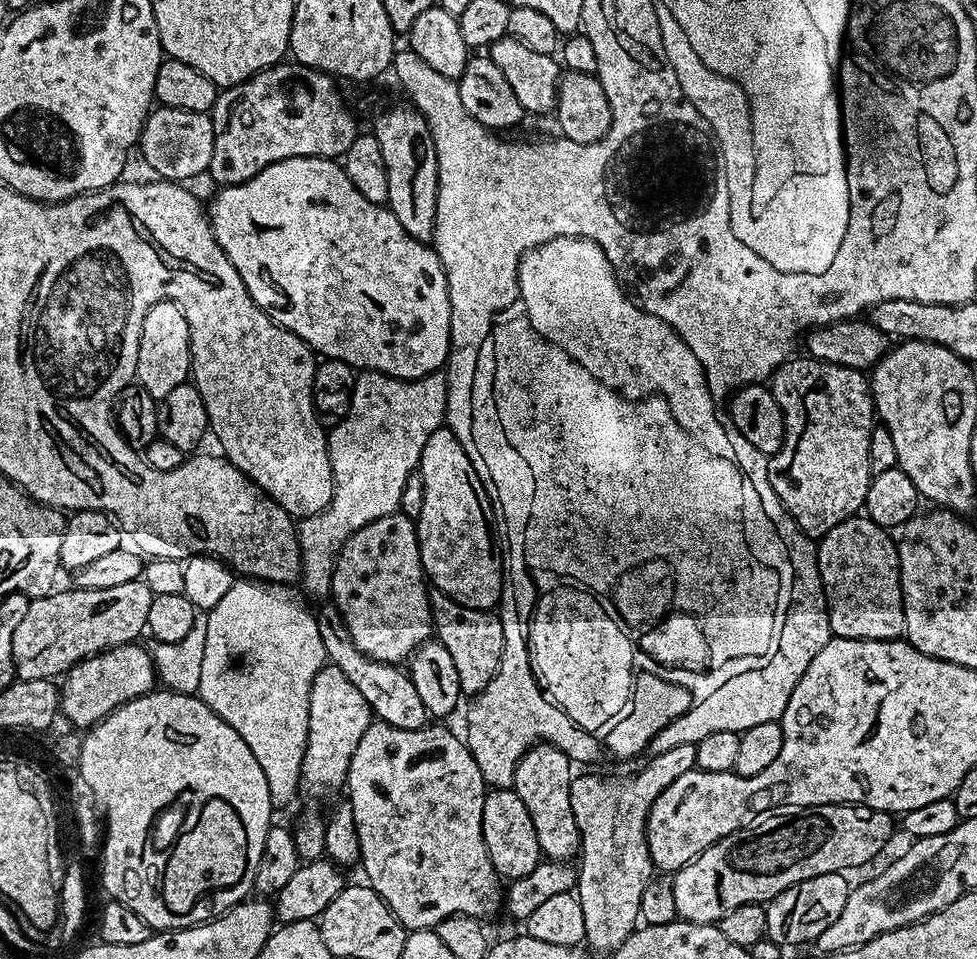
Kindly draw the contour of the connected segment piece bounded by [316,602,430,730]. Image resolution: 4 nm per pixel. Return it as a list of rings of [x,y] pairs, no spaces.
[[[324,602],[316,612],[318,634],[322,634],[322,646],[326,650],[328,660],[362,693],[362,698],[370,706],[373,717],[381,724],[389,724],[398,730],[418,730],[429,723],[430,717],[426,706],[422,706],[422,698],[418,690],[414,690],[414,682],[408,677],[403,667],[394,664],[383,664],[358,650],[352,645],[350,634],[342,622],[342,614],[335,604]]]

